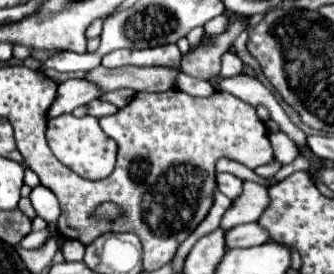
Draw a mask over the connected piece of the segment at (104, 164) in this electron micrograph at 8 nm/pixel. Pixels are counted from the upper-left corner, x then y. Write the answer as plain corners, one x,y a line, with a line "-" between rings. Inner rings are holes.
62,114
58,118
52,118
48,122
46,140
48,140
48,146
50,146
52,154
62,164
66,164
76,174
80,174
82,178
102,180
114,170
116,142
104,134
104,130
98,124
98,118
94,118
94,116
88,116
88,120
78,120
72,114

